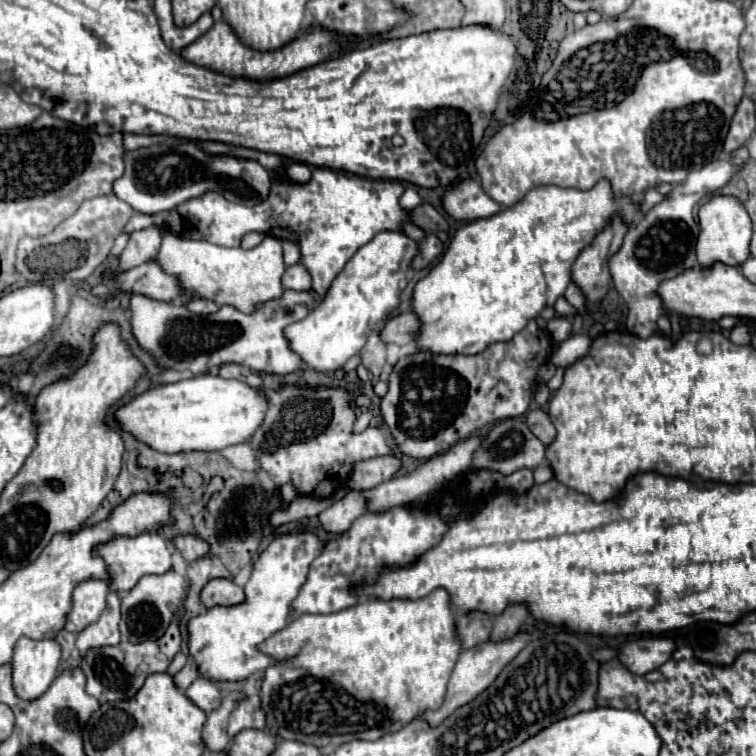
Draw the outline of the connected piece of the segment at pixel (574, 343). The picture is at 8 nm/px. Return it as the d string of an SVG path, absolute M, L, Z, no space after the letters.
M574 333L554 349L552 363L556 367L568 367L574 361L582 359L582 355L586 355L588 347L590 347L590 337L586 333Z

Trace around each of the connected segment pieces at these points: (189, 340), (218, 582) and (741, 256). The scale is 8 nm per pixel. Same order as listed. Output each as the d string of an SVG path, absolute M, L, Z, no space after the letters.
M286 289L280 299L258 305L248 315L230 305L220 307L212 315L196 315L186 307L148 299L144 295L132 295L130 325L138 345L148 351L162 369L204 375L212 367L238 363L258 373L286 375L300 369L302 361L288 349L288 341L284 339L282 329L288 323L304 319L312 307L314 297L310 291L298 293L292 289Z
M212 579L204 589L202 589L202 603L206 607L216 607L216 605L240 605L244 603L246 595L244 589L234 585L230 579Z
M716 195L708 199L698 211L698 225L700 225L700 235L696 243L696 255L702 267L708 267L716 261L726 265L740 265L750 257L748 245L752 237L752 223L744 205L736 197Z

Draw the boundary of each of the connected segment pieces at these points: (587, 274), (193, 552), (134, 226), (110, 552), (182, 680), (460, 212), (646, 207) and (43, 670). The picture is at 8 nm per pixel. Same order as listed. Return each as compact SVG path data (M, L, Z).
M614 217L608 225L596 233L594 241L580 251L572 265L572 279L584 291L588 301L600 301L610 287L610 273L608 273L608 259L618 251L622 239L628 231L628 225Z
M176 535L170 545L186 559L186 561L196 561L204 559L210 555L210 543L204 541L198 535Z
M134 213L134 215L130 217L130 221L126 223L126 227L122 229L122 233L132 233L132 231L138 231L138 229L146 229L146 227L154 225L154 221L156 221L156 217L152 217L152 215Z
M140 533L136 537L112 537L110 541L94 545L94 555L102 557L110 575L110 587L116 591L130 591L142 575L166 573L172 569L174 549L158 533Z
M186 663L184 669L174 675L174 683L176 683L176 687L178 687L180 691L186 691L186 687L188 687L196 677L198 677L198 671L196 671L194 663Z
M464 179L442 195L444 211L456 221L484 219L500 211L500 205L490 199L478 181Z
M648 189L648 191L642 195L642 199L638 201L640 211L650 211L650 207L654 207L660 199L662 199L662 195L660 195L656 189Z
M18 639L12 655L12 687L24 701L36 701L56 677L60 645L54 639Z

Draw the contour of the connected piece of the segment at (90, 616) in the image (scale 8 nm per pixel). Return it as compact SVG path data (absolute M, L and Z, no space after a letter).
M86 579L72 591L72 607L66 615L64 629L80 633L86 625L94 623L106 607L108 583L98 579Z

